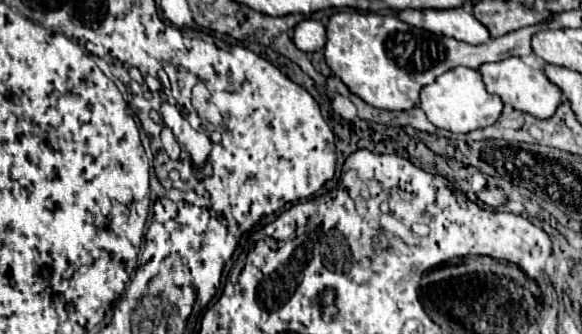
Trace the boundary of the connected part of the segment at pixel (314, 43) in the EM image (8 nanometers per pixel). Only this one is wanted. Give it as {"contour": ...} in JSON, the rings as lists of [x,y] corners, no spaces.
{"contour":[[[302,20],[300,24],[296,24],[292,40],[302,52],[316,52],[326,44],[326,30],[318,20]]]}

